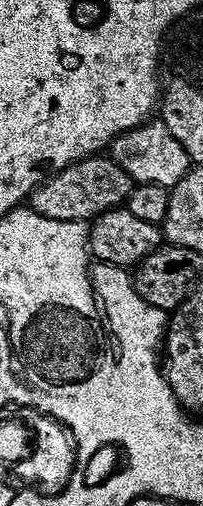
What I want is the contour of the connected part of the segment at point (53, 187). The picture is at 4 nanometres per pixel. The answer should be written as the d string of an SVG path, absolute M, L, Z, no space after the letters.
M102 157L79 158L74 161L78 163L64 168L59 175L51 174L50 180L47 178L39 182L29 192L29 206L36 213L49 219L73 219L75 221L90 221L101 215L103 211L121 208L132 195L130 175L119 163L115 163L113 158L98 158Z

